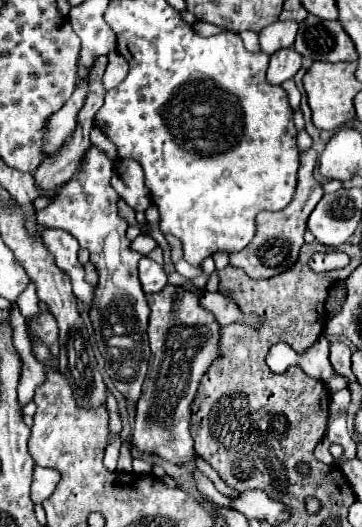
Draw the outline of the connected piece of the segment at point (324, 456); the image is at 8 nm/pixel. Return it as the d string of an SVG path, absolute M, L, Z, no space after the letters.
M323 438L323 440L317 444L315 456L317 456L317 460L321 460L321 462L327 464L327 466L335 466L335 464L337 464L335 458L331 456L331 452L329 452L329 442L327 442L327 438Z

